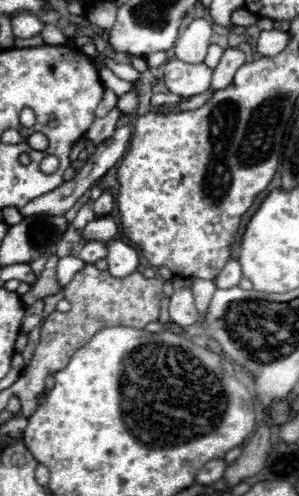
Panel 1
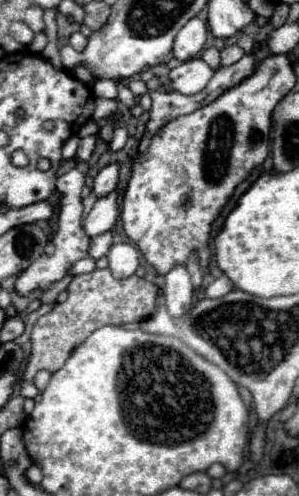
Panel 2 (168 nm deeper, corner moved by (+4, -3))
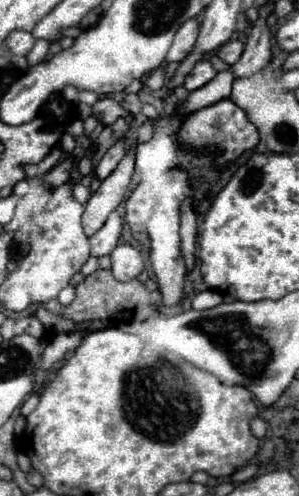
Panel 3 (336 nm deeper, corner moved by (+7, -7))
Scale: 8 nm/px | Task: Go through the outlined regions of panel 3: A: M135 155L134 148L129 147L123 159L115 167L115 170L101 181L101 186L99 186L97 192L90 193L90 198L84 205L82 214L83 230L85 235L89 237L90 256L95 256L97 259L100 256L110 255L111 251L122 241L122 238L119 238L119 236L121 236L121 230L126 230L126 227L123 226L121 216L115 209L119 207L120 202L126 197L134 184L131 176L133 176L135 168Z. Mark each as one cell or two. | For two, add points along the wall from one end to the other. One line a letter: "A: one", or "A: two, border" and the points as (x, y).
A: two, border (114, 210), (108, 214), (102, 225), (89, 237)

